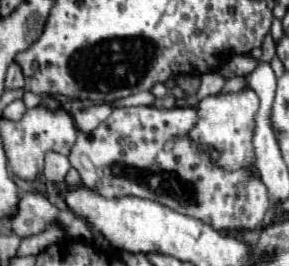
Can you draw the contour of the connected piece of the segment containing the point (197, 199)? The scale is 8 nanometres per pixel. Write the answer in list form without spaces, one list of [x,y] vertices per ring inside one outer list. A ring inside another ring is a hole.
[[[115,109],[95,131],[77,135],[69,163],[79,171],[85,187],[107,199],[127,195],[153,199],[173,211],[195,217],[217,231],[257,229],[269,209],[265,185],[247,171],[213,167],[217,155],[197,151],[187,139],[187,133],[195,123],[195,109]],[[165,141],[175,141],[175,147],[165,151]]]

